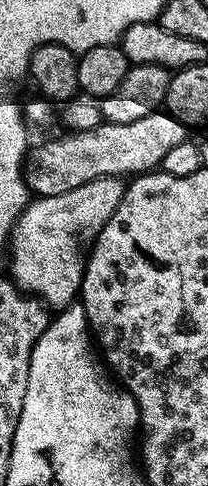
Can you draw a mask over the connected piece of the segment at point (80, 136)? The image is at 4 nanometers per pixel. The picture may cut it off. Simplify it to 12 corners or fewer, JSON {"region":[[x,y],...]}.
{"region":[[161,110],[29,147],[29,193],[159,169],[189,125]]}

